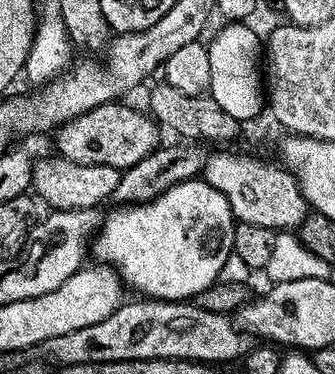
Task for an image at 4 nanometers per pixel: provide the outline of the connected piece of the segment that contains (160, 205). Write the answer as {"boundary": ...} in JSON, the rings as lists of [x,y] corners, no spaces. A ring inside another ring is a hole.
{"boundary":[[[202,178],[187,180],[158,198],[145,204],[120,206],[112,217],[101,223],[90,244],[90,252],[104,266],[114,266],[121,281],[141,297],[153,300],[188,302],[217,283],[220,271],[228,256],[233,255],[232,243],[237,221],[230,210],[230,202]]]}

